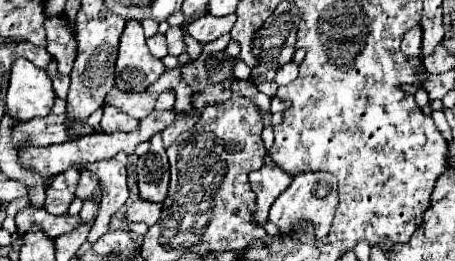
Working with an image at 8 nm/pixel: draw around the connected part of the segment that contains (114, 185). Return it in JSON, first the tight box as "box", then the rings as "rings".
{"box":[86,153,128,243],"rings":[[[118,153],[116,157],[108,159],[108,161],[100,161],[86,165],[86,169],[93,171],[102,181],[104,187],[104,195],[108,195],[108,199],[100,201],[100,209],[98,209],[98,217],[88,233],[88,241],[96,243],[110,225],[110,219],[116,211],[120,211],[120,207],[126,203],[128,199],[128,187],[126,187],[126,153]]]}

